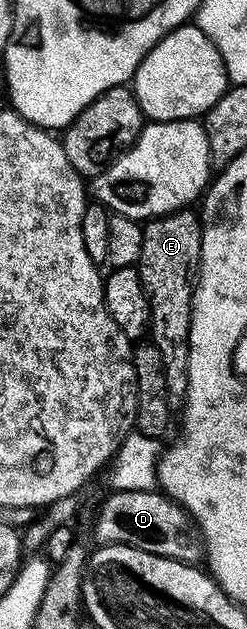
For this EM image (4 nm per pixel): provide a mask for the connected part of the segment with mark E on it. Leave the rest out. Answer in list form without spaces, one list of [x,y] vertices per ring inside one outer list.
[[[191,211],[152,217],[143,225],[143,242],[137,266],[145,295],[149,299],[151,324],[150,344],[161,351],[161,363],[165,363],[165,387],[172,406],[184,404],[189,383],[189,331],[191,330],[191,304],[195,298],[195,282],[201,259],[203,222]]]

